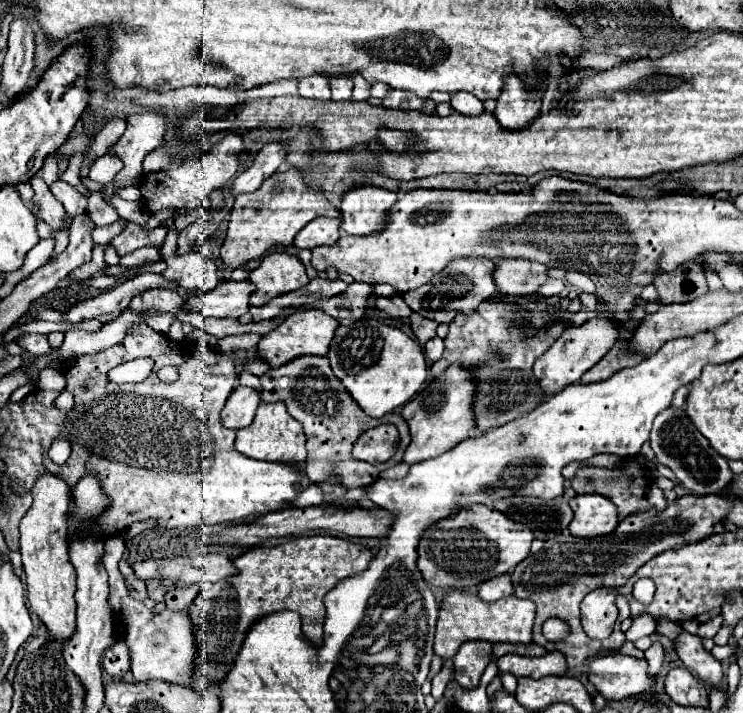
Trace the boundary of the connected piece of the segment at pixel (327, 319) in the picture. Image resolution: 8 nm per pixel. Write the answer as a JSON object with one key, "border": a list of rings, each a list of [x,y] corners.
{"border":[[[318,309],[296,311],[296,313],[288,315],[274,331],[266,333],[260,339],[256,355],[260,355],[260,359],[264,359],[270,367],[282,367],[284,363],[288,363],[300,355],[324,357],[328,353],[328,347],[330,347],[330,341],[332,341],[336,327],[338,327],[338,321],[332,319],[330,315],[326,315],[324,311],[318,311]]]}

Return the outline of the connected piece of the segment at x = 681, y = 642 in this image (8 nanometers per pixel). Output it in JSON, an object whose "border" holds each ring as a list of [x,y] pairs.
{"border":[[[682,629],[680,639],[676,639],[676,643],[672,645],[688,671],[698,675],[702,681],[706,681],[712,687],[722,687],[722,679],[724,679],[722,665],[702,647],[700,637]]]}

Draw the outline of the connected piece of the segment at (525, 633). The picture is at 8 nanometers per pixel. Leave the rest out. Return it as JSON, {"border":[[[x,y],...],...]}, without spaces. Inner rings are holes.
{"border":[[[448,591],[440,603],[434,653],[440,655],[442,659],[452,659],[462,643],[474,639],[490,643],[530,643],[534,615],[536,615],[534,603],[518,599],[514,595],[510,595],[508,599],[500,599],[496,603],[484,603],[476,593]]]}

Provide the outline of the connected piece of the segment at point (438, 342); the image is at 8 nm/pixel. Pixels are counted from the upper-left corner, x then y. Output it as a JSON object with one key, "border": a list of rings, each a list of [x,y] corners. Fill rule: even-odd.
{"border":[[[434,337],[434,339],[430,339],[430,341],[424,345],[424,353],[426,353],[426,357],[428,357],[430,361],[438,361],[440,355],[442,355],[442,351],[444,351],[444,341],[442,341],[440,337]]]}

